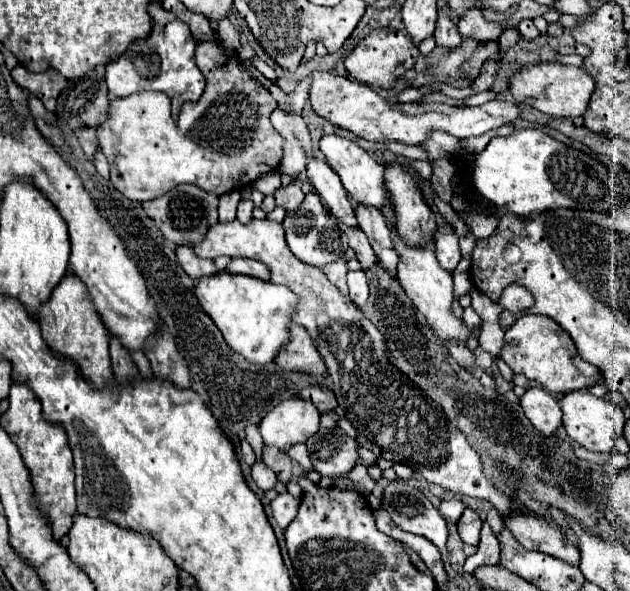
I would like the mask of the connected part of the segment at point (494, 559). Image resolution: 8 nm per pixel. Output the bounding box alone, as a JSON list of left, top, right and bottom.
[464,524,500,574]

